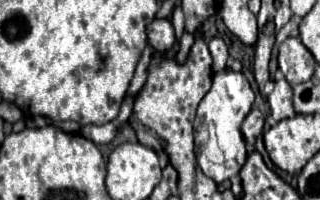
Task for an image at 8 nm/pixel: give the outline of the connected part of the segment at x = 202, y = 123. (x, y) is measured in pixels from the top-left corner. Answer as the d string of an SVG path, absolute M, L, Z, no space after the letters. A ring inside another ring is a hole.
M223 70L223 72L217 72L213 76L213 86L205 94L205 98L201 100L201 104L197 108L197 116L195 116L195 158L197 158L197 164L203 170L203 174L209 176L211 180L215 180L217 184L237 176L245 164L247 150L245 150L245 140L239 132L239 126L245 120L245 116L249 114L253 100L255 100L255 92L251 90L247 78L241 72ZM207 140L217 140L217 148L221 154L219 164L211 162L211 158L207 154Z

